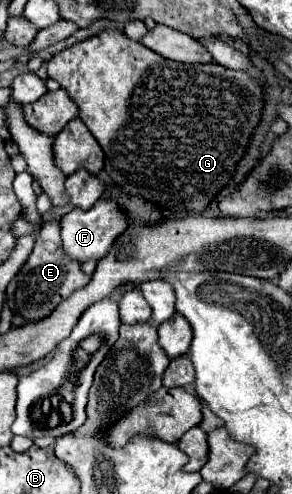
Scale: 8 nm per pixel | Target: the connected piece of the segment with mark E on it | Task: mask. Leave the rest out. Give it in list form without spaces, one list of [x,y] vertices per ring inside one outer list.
[[[54,217],[50,221],[42,223],[42,229],[36,237],[34,249],[18,273],[18,289],[16,289],[16,307],[18,311],[26,317],[26,321],[38,321],[48,317],[60,301],[70,297],[76,289],[82,289],[88,285],[90,275],[86,275],[80,269],[80,261],[68,257],[62,249],[62,239],[60,239],[60,219]]]

